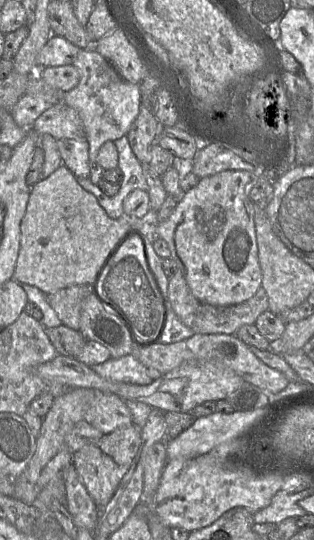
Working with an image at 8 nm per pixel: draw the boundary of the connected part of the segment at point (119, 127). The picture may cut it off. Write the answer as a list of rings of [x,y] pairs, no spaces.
[[[94,48],[80,49],[72,65],[78,70],[80,81],[74,89],[63,94],[63,102],[75,109],[82,120],[89,144],[89,179],[99,185],[104,171],[97,162],[99,150],[106,141],[114,142],[127,135],[141,108],[140,87],[125,81]]]

